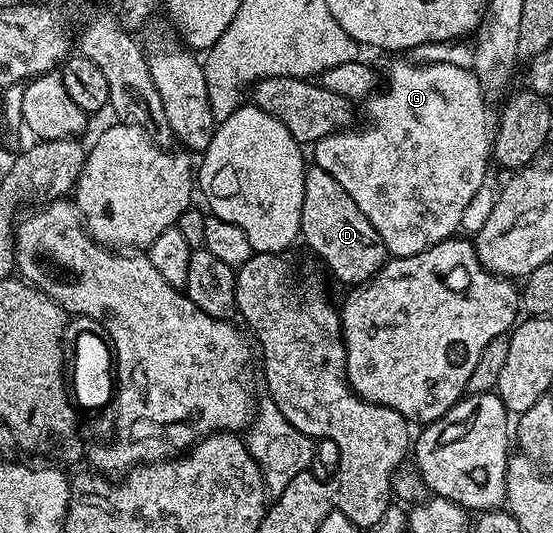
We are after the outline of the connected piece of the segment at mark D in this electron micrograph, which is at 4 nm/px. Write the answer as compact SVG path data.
M316 165L307 166L304 177L300 239L326 262L327 269L340 282L350 283L346 285L368 282L381 271L388 258L380 233L376 233L376 229L372 229L372 221L360 213L360 205L344 193L344 185L340 185L332 173L324 173L324 169Z

